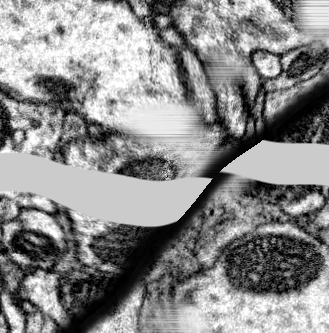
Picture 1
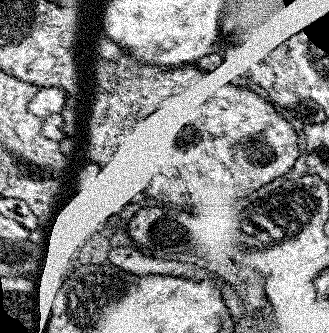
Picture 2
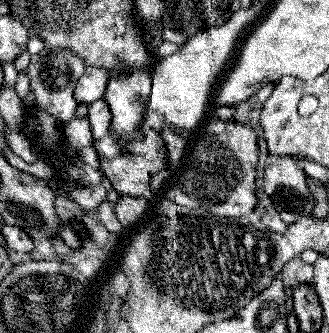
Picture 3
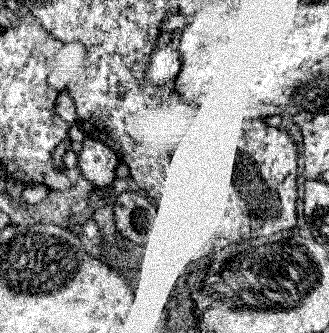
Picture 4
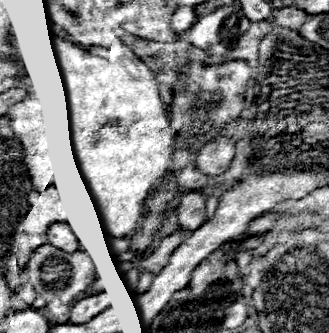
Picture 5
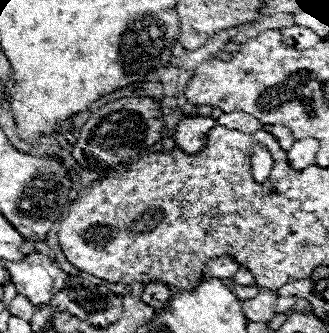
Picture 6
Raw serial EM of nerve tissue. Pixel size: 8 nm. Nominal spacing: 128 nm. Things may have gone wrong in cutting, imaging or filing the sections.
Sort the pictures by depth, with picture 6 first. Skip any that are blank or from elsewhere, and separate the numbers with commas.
6, 2, 4, 1, 3, 5

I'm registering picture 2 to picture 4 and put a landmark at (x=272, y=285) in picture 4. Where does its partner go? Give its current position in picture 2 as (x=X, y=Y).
(x=273, y=236)

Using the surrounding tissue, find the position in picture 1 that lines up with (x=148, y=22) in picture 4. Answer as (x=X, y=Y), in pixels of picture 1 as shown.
(x=173, y=11)

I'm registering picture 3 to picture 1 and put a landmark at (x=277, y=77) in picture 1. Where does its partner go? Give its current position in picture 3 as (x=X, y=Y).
(x=75, y=96)

